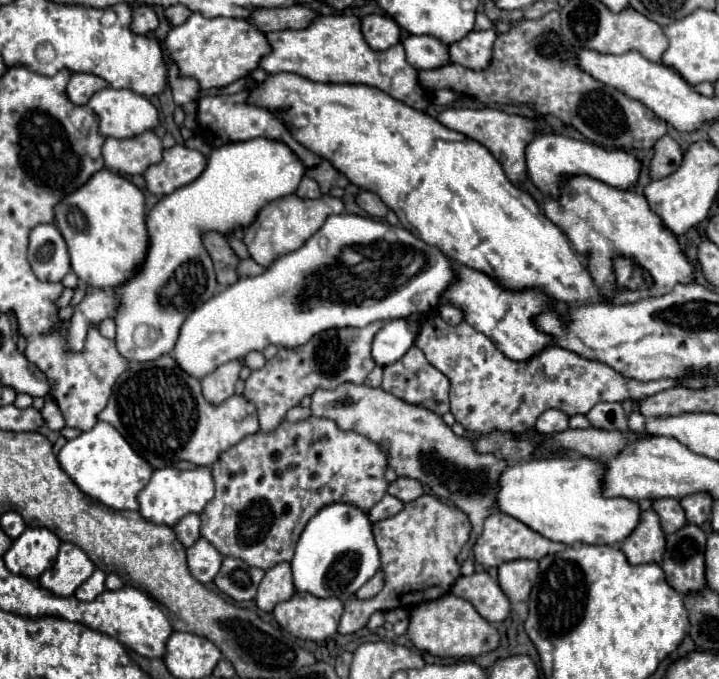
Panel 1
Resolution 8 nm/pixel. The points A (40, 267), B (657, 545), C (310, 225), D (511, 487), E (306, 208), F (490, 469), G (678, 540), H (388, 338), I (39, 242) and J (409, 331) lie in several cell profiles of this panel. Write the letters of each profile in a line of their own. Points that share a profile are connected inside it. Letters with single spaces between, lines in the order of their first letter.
A I
B
C E
D
F
G
H J

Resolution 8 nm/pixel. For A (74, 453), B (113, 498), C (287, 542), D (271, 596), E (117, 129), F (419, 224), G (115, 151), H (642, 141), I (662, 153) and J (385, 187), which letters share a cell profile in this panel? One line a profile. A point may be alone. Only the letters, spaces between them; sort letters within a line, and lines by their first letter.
A B
C
D
E
F J
G
H
I

